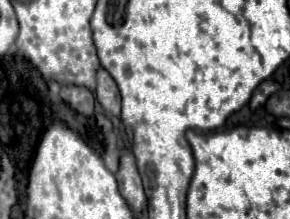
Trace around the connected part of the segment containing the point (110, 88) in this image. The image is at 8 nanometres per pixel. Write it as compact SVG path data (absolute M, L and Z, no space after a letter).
M100 69L98 71L98 89L96 89L96 99L104 107L104 111L110 111L112 115L120 115L120 91L114 83L114 79Z

